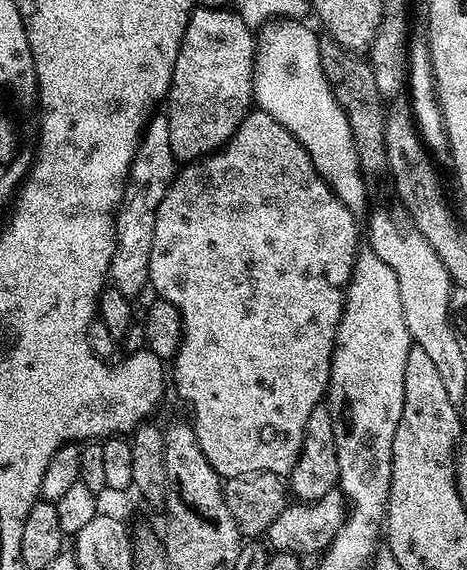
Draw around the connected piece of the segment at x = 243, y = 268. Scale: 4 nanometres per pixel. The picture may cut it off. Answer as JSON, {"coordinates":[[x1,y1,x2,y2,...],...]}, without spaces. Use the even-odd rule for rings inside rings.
{"coordinates":[[254,108,245,114,245,118,239,123,239,127,231,135,231,139,226,145,221,146,216,153,210,153,207,157,186,164,173,178,168,191,163,195,162,202,159,203,155,213,154,235,152,236,151,251,149,252,148,284,151,289,153,285,154,291,157,292,154,294,158,298,172,303,177,309,177,314,181,317,181,344,177,346,177,355,171,361,171,381,172,384,173,381,177,384,178,395,193,408,191,424,193,430,197,432,197,442,203,451,203,455,207,455,207,463,211,463,211,467,221,478,228,479,235,475,247,475,255,471,267,471,268,473,282,475,288,475,293,472,303,447,303,435,307,427,307,419,311,419,311,411,315,411,315,407,322,404,329,387,329,372,333,362,333,344,337,341,337,325,341,322,341,311,345,308,345,287,349,284,349,277,353,274,353,265,357,261,359,252,359,246,357,246,357,221,358,218,336,197,333,193,333,188,319,175,315,163,311,163,311,155,307,155,307,151,299,143,299,139,295,139,295,135,291,135,291,131,287,131,287,127,283,127,283,123,279,123,271,115,267,115,262,109,258,108],[279,281,289,281,289,305,279,305]]}

